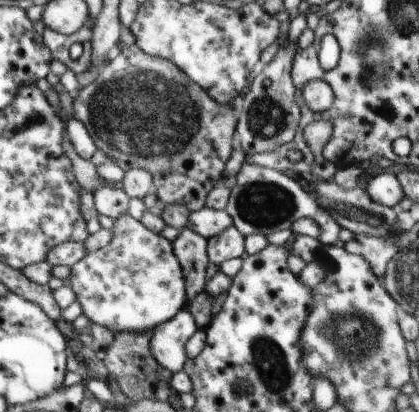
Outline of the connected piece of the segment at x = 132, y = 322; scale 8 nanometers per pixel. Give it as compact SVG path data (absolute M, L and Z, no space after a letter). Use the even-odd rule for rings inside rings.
M129 213L120 216L114 222L112 240L101 249L83 256L70 270L70 284L75 300L80 304L83 314L92 324L108 328L113 334L128 332L152 332L153 328L174 318L180 310L186 308L187 296L182 267L174 254L173 244L160 233L150 231Z

